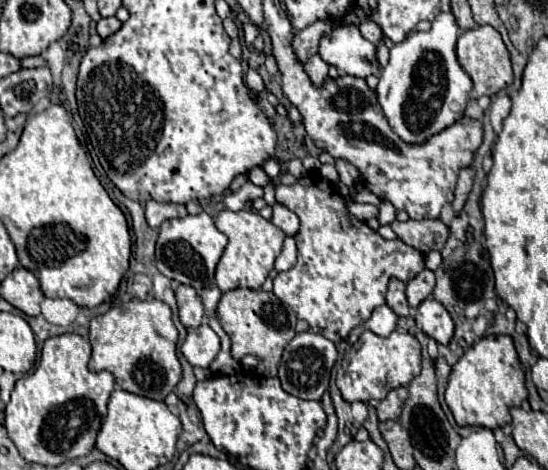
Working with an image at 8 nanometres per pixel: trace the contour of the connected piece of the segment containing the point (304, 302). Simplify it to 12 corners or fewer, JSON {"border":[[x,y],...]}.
{"border":[[318,173],[276,199],[298,263],[274,295],[338,343],[424,255],[352,217]]}

